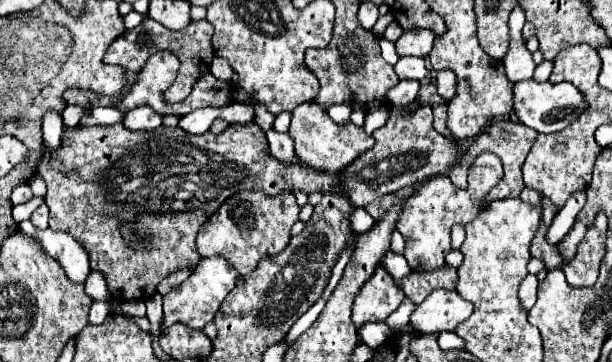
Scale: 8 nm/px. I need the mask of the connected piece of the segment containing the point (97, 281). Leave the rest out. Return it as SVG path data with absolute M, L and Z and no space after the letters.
M91 272L89 278L85 280L85 292L91 300L111 300L113 302L113 312L119 312L121 314L121 308L119 308L119 302L113 300L113 296L109 294L107 286L105 286L105 280L103 276L99 276L99 272Z

